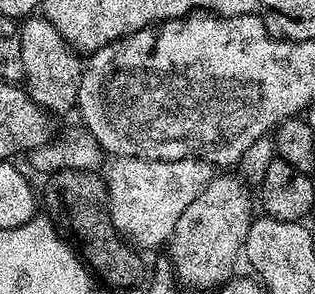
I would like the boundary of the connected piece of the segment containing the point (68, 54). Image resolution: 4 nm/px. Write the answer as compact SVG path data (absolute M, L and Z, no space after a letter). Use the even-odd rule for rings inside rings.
M29 17L19 24L23 82L28 96L53 116L64 115L76 107L84 63L75 47L64 40L64 32L54 29L43 17ZM37 18L37 19L36 19ZM80 58L80 59L79 59Z

